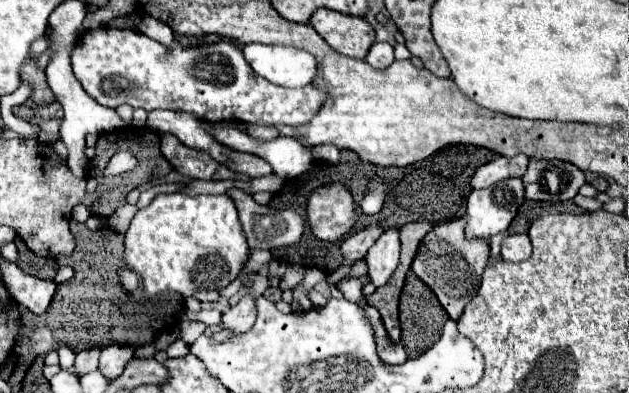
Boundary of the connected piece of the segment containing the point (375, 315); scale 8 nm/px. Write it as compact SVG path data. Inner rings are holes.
M367 306L365 308L365 314L369 318L369 322L373 324L373 330L375 330L375 340L377 340L377 352L381 354L381 360L383 362L389 362L389 364L401 364L407 360L407 354L403 350L403 344L401 342L391 342L385 326L383 326L383 320L379 316L379 312L373 308L373 306Z

